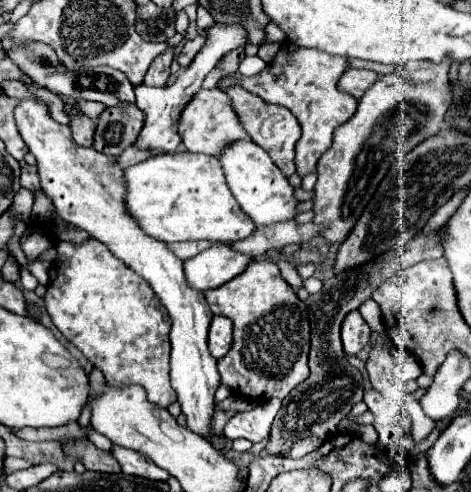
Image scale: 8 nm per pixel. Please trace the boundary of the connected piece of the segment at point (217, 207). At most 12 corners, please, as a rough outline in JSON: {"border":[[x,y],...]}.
{"border":[[174,152],[126,168],[128,212],[162,242],[234,244],[256,224],[222,164]]}

